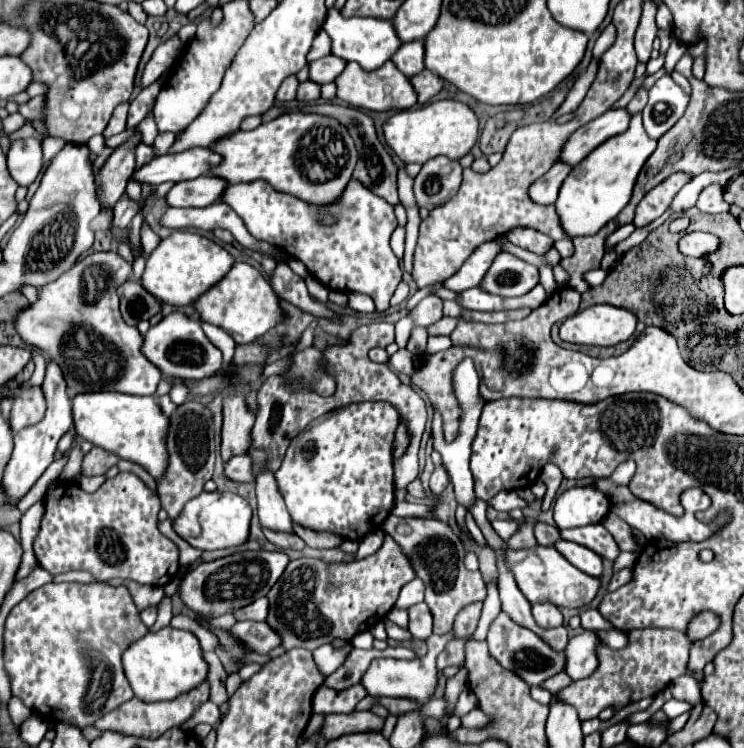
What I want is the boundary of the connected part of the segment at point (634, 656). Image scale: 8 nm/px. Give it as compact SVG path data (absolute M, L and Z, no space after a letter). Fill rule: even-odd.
M700 611L700 615L692 617L692 623L688 623L688 631L676 631L676 629L645 628L634 629L627 633L628 645L624 649L610 649L604 643L596 645L598 655L598 667L596 671L580 681L570 683L564 691L560 691L560 699L568 701L576 707L578 717L582 721L598 717L598 713L606 707L612 707L620 711L622 707L636 703L644 697L654 697L662 689L666 689L672 681L686 673L686 661L688 651L692 643L706 639L716 631L720 625L720 619L716 613Z

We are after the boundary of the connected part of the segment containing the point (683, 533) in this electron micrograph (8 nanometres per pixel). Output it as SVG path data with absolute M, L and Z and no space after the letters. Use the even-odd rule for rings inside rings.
M626 501L612 503L610 511L618 513L620 519L626 519L630 527L636 527L646 535L647 541L665 538L674 542L701 542L714 535L714 527L710 523L696 521L694 515L674 517L656 509L646 501Z

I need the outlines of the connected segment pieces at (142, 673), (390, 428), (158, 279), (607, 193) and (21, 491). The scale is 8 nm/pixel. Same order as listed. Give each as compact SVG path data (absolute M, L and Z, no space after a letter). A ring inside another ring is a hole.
M164 627L160 631L148 631L142 639L134 641L122 655L122 665L132 691L142 701L168 701L184 691L194 689L208 677L208 665L202 659L202 649L198 639L174 627Z
M364 401L322 415L320 419L312 421L298 437L294 437L282 467L276 471L276 481L292 521L312 531L330 531L352 541L360 541L366 533L370 533L370 529L380 529L394 507L392 441L396 427L398 413L390 403Z
M172 231L148 255L146 269L142 273L142 287L162 303L170 303L174 307L192 305L204 291L218 283L232 265L234 257L214 241L190 231Z
M642 114L632 117L630 127L598 145L586 159L572 167L570 175L564 179L558 199L554 203L564 233L574 239L580 235L596 235L608 221L612 221L622 207L632 197L632 187L636 177L646 163L646 159L656 149L656 141L648 137L642 127Z
M54 361L48 363L46 377L44 377L44 383L42 383L42 391L44 391L44 397L48 399L48 409L46 409L44 421L40 421L38 425L28 427L28 429L22 429L20 433L14 435L14 453L12 453L10 463L4 469L2 491L6 493L10 505L18 505L18 501L30 491L30 487L38 481L38 477L54 461L56 445L58 445L60 437L70 429L73 422L72 404L67 395L64 375L62 375L62 369L58 367L58 363L54 363Z

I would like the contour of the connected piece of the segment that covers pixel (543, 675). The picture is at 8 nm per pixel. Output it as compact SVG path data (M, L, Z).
M500 613L488 631L490 655L508 671L520 675L528 685L540 685L548 677L564 671L564 653L552 651L536 633L516 625L506 613Z

